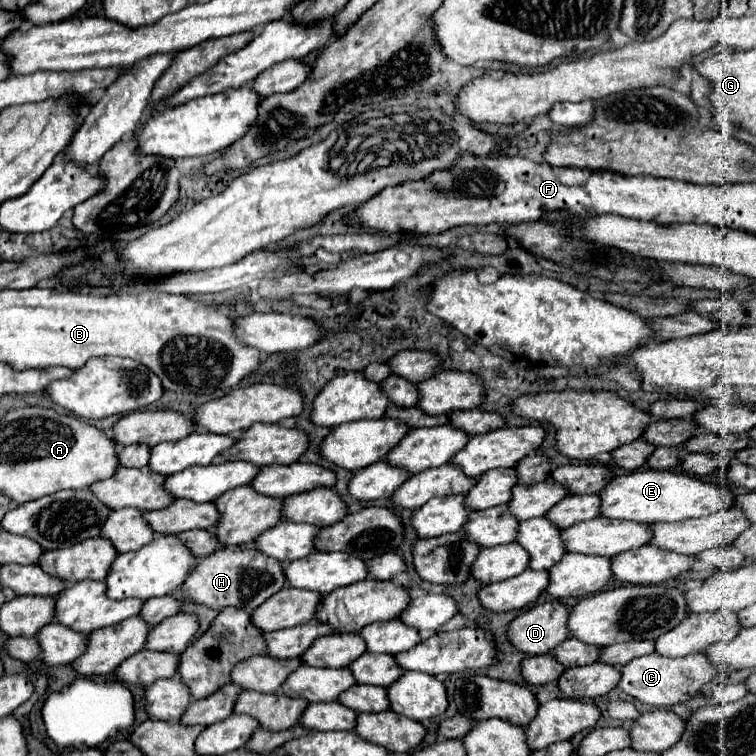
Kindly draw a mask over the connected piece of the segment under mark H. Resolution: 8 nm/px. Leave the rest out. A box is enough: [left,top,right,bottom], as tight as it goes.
[182,548,284,612]

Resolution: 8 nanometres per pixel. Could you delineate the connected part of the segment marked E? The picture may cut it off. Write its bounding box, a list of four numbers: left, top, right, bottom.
[602,470,736,522]

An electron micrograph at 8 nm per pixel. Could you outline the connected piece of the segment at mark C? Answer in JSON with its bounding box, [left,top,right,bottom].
[618,652,720,708]

